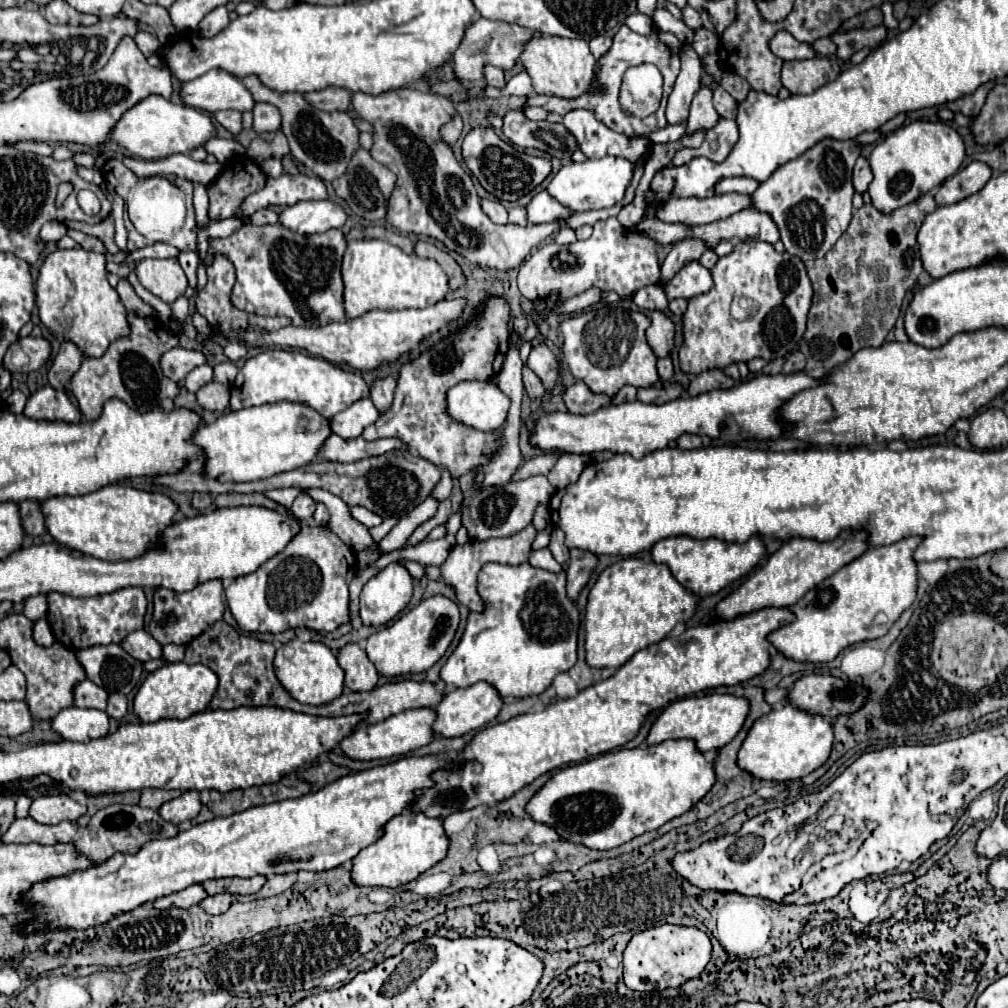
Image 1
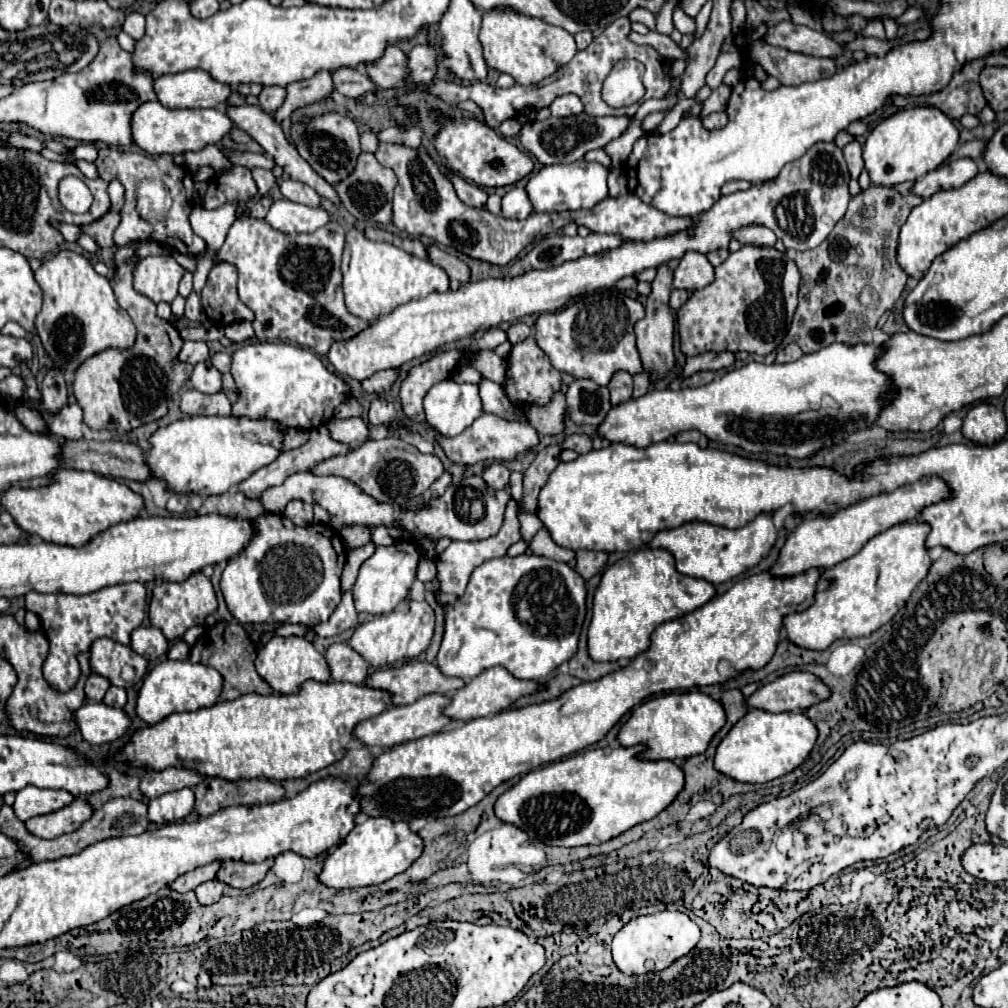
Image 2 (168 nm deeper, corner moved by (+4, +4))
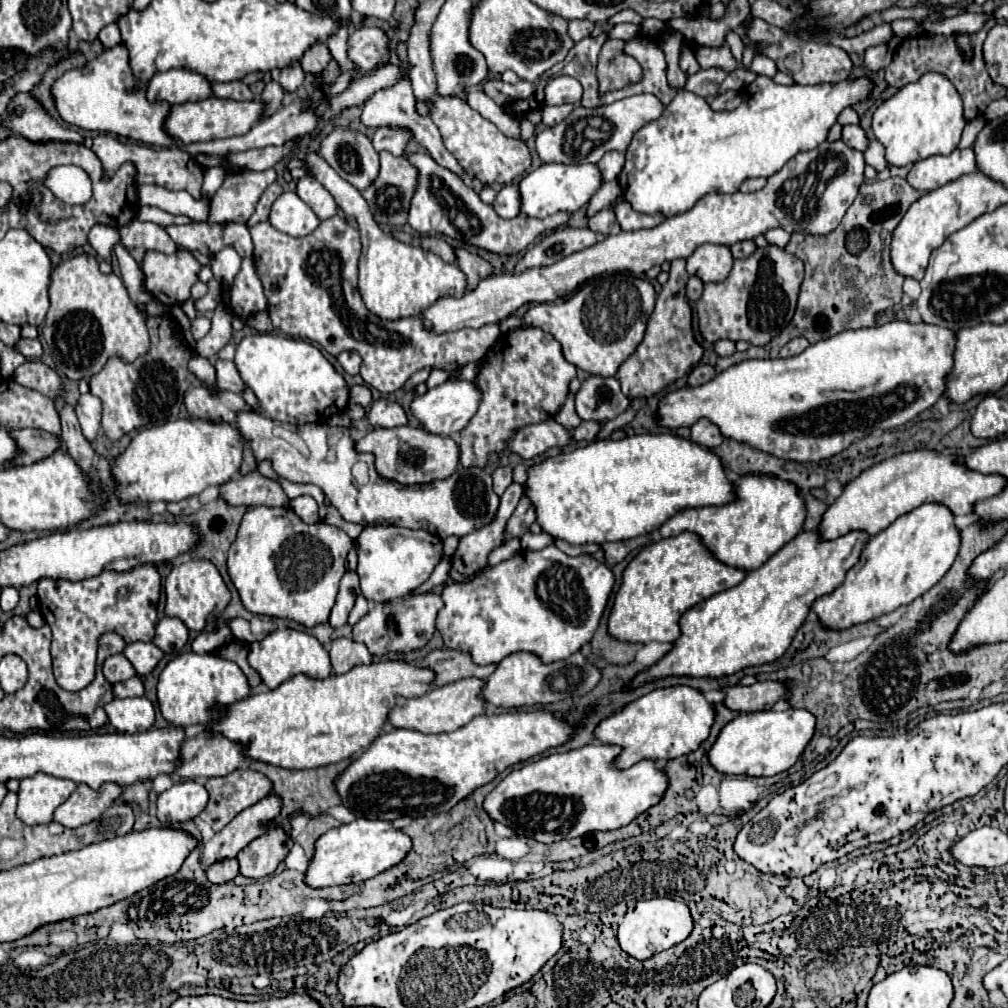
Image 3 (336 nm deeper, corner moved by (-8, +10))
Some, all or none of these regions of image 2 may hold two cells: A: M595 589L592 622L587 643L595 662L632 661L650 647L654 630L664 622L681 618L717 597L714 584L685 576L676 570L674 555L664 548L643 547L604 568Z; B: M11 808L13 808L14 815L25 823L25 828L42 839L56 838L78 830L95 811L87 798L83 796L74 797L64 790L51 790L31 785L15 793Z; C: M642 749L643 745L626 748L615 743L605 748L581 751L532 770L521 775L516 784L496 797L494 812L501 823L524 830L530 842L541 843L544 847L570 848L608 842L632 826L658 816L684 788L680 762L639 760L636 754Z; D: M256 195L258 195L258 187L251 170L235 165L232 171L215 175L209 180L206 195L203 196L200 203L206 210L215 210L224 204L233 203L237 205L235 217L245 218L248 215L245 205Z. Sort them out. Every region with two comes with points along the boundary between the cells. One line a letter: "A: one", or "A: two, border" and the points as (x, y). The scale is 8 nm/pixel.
A: one
B: two, border (74, 799), (54, 811), (35, 815), (24, 822)
C: one
D: one

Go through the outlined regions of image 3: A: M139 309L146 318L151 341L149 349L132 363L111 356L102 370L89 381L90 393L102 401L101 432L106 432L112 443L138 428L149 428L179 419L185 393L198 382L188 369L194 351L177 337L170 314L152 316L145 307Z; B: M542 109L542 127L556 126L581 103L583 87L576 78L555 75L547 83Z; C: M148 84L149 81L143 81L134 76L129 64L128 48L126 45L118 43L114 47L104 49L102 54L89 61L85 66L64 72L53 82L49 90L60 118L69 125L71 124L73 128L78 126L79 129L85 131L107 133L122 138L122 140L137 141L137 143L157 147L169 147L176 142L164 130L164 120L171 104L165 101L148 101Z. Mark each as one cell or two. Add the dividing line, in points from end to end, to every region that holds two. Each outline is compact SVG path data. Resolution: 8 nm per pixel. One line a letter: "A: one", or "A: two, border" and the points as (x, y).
A: one
B: two, border (544, 105), (563, 103), (574, 105)
C: one

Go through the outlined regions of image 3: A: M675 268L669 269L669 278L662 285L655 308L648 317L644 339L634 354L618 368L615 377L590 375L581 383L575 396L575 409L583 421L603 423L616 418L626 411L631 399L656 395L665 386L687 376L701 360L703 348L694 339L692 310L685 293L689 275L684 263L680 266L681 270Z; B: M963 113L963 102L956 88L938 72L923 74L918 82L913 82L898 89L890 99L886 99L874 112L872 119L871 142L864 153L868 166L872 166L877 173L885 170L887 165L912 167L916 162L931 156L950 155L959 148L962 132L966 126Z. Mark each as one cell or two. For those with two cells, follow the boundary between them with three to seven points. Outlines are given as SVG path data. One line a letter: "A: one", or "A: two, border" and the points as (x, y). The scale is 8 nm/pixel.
A: two, border (616, 377), (620, 384), (620, 389), (630, 399)
B: two, border (871, 136), (884, 148), (884, 158), (887, 164)

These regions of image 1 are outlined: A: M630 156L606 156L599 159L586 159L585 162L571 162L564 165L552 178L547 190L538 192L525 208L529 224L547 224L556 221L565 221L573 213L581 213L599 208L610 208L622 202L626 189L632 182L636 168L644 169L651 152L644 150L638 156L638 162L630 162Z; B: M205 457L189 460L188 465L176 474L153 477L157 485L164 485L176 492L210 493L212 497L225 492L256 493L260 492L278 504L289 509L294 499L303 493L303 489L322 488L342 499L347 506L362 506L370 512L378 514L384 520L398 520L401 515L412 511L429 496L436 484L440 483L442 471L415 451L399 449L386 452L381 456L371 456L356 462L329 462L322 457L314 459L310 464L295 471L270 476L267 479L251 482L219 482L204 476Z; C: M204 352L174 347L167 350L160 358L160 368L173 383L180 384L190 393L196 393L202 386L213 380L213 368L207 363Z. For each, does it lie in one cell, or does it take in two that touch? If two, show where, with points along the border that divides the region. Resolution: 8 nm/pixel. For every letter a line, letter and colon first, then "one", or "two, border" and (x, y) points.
A: two, border (546, 191), (560, 201), (573, 212)
B: two, border (302, 489), (289, 486), (267, 489), (263, 493)
C: two, border (206, 363), (194, 367), (185, 376), (181, 385)

